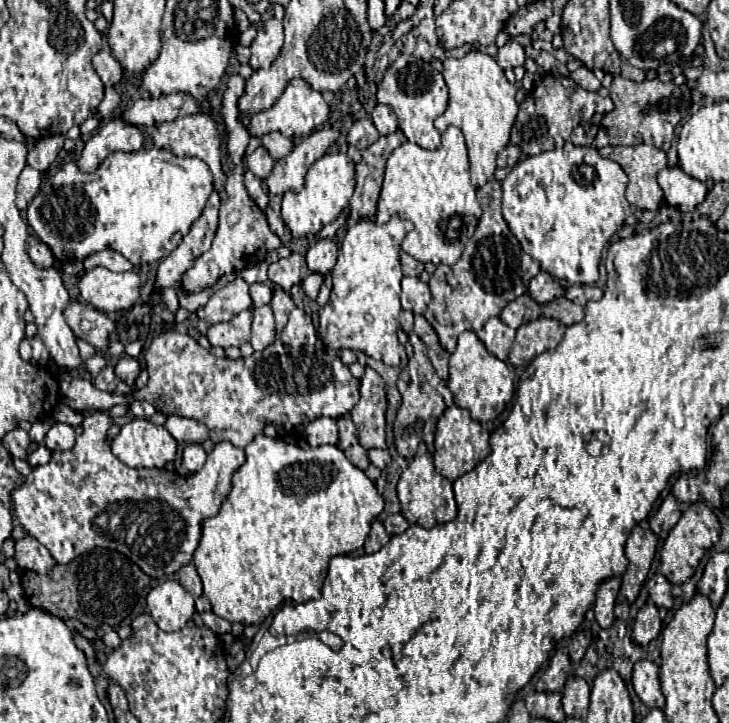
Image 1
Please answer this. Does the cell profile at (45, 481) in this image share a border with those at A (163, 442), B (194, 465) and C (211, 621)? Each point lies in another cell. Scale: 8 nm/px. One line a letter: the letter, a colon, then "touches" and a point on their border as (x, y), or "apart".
A: touches (127, 464)
B: touches (193, 472)
C: apart

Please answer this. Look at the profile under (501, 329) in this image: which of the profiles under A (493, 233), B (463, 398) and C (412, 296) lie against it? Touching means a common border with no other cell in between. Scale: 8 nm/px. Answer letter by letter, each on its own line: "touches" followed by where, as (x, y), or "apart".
A: touches (486, 321)
B: touches (488, 350)
C: apart

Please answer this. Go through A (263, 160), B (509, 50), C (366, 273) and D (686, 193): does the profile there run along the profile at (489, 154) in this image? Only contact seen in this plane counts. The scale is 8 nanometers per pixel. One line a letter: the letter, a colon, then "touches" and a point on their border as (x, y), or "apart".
A: apart
B: touches (498, 65)
C: apart
D: apart

